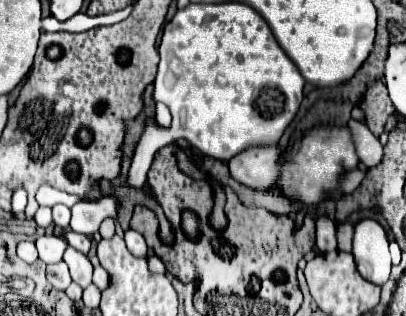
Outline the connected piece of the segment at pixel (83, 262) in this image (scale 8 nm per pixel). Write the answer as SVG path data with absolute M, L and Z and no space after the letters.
M68 246L66 252L64 252L64 262L68 264L70 276L78 286L86 288L92 282L92 264L82 252L78 252L72 246Z

